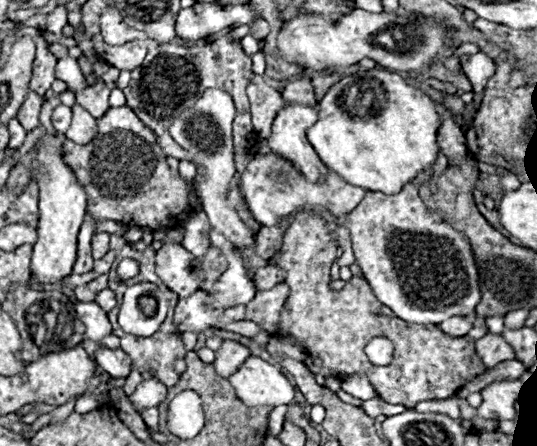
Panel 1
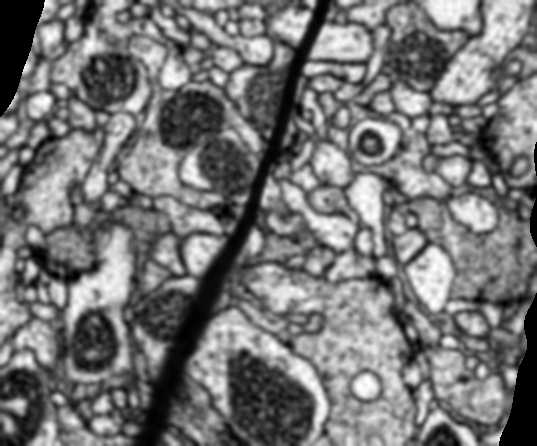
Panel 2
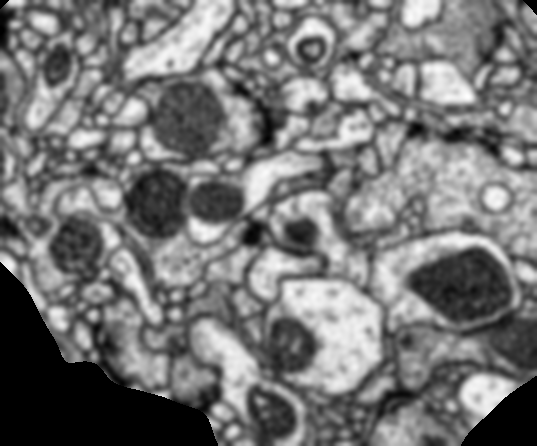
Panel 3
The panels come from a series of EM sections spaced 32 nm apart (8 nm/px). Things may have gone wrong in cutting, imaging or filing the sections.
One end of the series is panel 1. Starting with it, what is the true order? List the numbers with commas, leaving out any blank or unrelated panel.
1, 3, 2

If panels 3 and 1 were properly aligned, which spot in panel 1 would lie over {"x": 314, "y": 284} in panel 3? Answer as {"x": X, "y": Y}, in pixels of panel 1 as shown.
{"x": 330, "y": 155}

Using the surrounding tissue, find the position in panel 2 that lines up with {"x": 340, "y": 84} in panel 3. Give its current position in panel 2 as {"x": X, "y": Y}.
{"x": 362, "y": 189}

